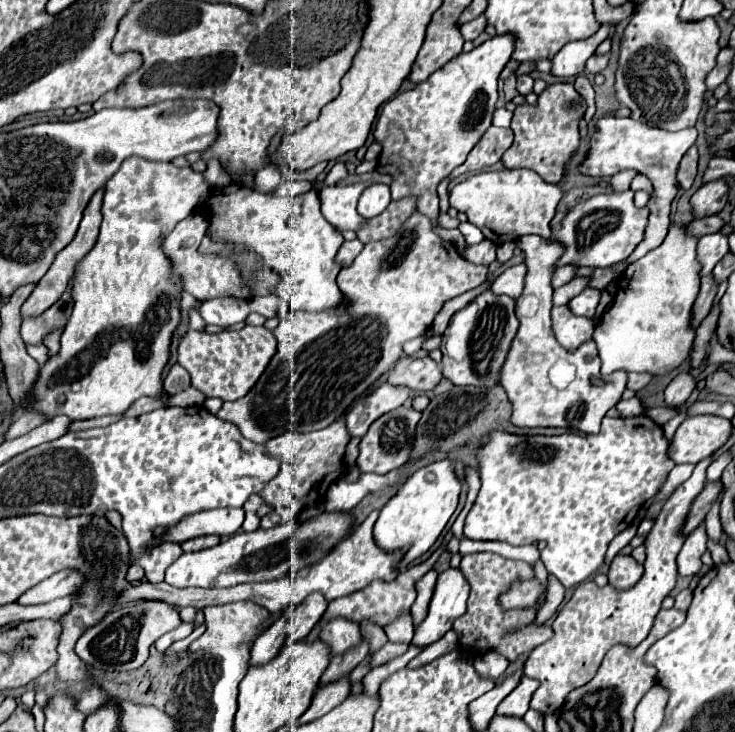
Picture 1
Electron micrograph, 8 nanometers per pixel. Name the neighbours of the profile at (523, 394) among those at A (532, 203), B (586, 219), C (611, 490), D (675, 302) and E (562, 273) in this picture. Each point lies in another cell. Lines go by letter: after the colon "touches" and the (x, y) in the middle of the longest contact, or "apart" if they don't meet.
A: touches (533, 234)
B: touches (561, 244)
C: touches (589, 433)
D: touches (598, 354)
E: touches (551, 278)

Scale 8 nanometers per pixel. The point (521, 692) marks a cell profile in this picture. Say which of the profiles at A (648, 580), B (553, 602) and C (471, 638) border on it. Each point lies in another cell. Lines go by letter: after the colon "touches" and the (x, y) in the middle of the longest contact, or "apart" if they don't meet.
A: touches (536, 688)
B: apart
C: apart

